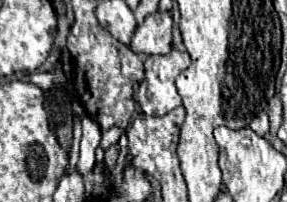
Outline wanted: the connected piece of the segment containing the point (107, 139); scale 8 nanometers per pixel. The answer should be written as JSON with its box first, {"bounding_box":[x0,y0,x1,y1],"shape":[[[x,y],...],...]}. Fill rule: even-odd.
{"bounding_box":[100,126,124,150],"shape":[[[114,126],[114,128],[108,128],[104,134],[102,134],[102,142],[100,142],[100,146],[106,150],[108,146],[112,146],[112,144],[116,144],[118,140],[120,140],[120,136],[124,134],[124,130],[122,128],[118,128],[118,126]]]}

